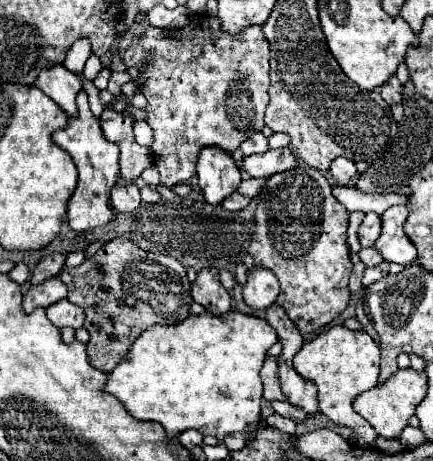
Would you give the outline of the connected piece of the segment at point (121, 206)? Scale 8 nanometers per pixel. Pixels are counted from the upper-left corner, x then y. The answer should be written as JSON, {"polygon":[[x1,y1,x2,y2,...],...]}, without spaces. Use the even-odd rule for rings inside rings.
{"polygon":[[116,185,112,189,112,197,110,197,110,203,116,211,132,211,140,205,140,189,134,185,134,197,128,193,128,187,126,185]]}

